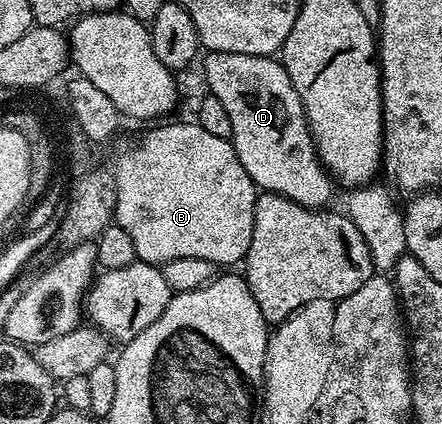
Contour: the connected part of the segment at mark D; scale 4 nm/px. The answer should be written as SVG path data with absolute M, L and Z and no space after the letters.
M208 51L203 59L207 90L226 108L232 145L252 182L261 192L281 195L303 207L327 208L334 179L316 154L304 106L284 64L276 57L221 51Z

